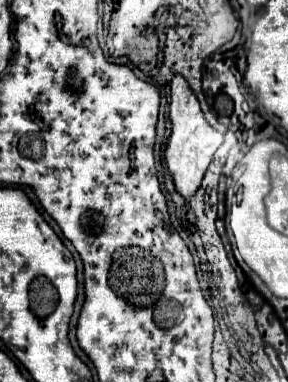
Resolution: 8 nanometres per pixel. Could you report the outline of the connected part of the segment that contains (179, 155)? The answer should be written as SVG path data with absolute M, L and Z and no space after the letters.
M175 76L171 80L169 120L171 120L171 138L169 138L169 144L165 150L167 168L173 176L173 184L175 184L177 192L183 198L191 198L197 192L197 188L199 188L199 184L201 184L201 180L203 180L203 176L213 160L213 154L223 144L223 134L219 134L217 130L213 130L207 124L207 120L199 108L199 100L191 92L191 88L183 76Z

